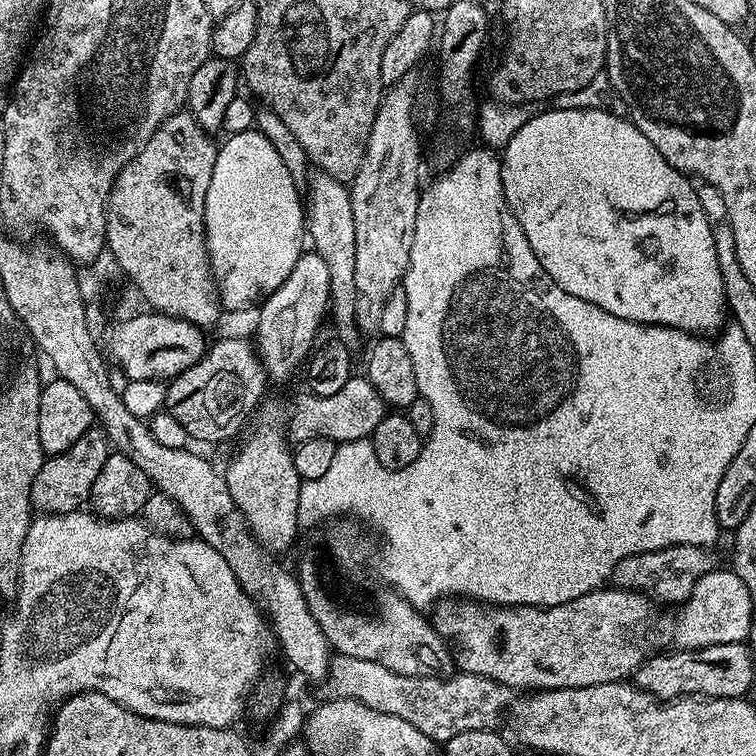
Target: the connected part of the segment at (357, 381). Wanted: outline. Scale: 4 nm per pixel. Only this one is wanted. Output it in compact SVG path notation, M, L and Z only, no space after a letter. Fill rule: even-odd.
M353 374L346 386L329 396L303 395L297 398L296 405L292 408L288 428L286 420L286 435L293 445L310 442L310 438L326 438L338 446L355 440L364 442L371 437L378 422L382 422L386 414L384 399L364 374Z

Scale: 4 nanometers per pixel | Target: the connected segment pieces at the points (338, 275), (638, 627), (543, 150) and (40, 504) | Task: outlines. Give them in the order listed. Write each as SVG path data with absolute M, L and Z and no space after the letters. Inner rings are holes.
M316 170L308 177L306 193L306 236L311 247L326 262L330 270L330 320L336 323L335 335L343 344L355 345L355 340L362 336L356 326L356 287L354 286L354 210L350 206L349 185L330 178L330 174Z
M615 586L597 588L594 592L582 594L582 598L574 598L574 602L566 602L562 606L550 606L549 608L522 608L519 606L489 606L483 602L477 602L467 598L448 598L437 603L431 609L430 619L432 627L445 644L448 645L455 667L461 672L478 674L482 678L490 678L499 684L505 684L507 688L519 690L547 690L550 688L581 688L582 686L594 686L595 684L618 684L627 681L635 673L636 669L644 663L649 655L648 635L656 628L657 605L641 592L623 592Z
M552 108L547 111L537 111L528 119L526 126L522 126L522 130L518 130L514 138L510 138L510 142L502 149L500 169L502 190L508 208L518 226L522 226L522 234L526 234L530 250L534 250L548 277L562 290L635 324L657 324L663 328L677 328L693 334L719 333L726 324L722 270L718 266L718 254L714 246L714 226L702 210L702 202L698 202L693 181L674 166L670 166L670 162L666 162L666 158L658 154L658 146L654 146L654 142L650 142L650 138L646 138L646 134L642 134L642 130L638 130L631 119L585 108Z
M93 426L70 446L70 450L59 452L56 456L47 457L44 465L38 470L38 478L34 478L34 486L30 490L33 509L37 513L57 516L67 512L83 509L89 503L94 478L106 466L106 458L110 455L108 436L103 428Z

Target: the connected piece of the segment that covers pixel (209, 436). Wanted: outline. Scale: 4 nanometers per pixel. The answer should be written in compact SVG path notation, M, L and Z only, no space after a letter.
M228 336L213 343L194 366L167 381L164 408L186 426L186 434L193 441L216 444L219 440L230 439L247 422L248 415L259 406L264 396L264 387L269 384L253 341Z

